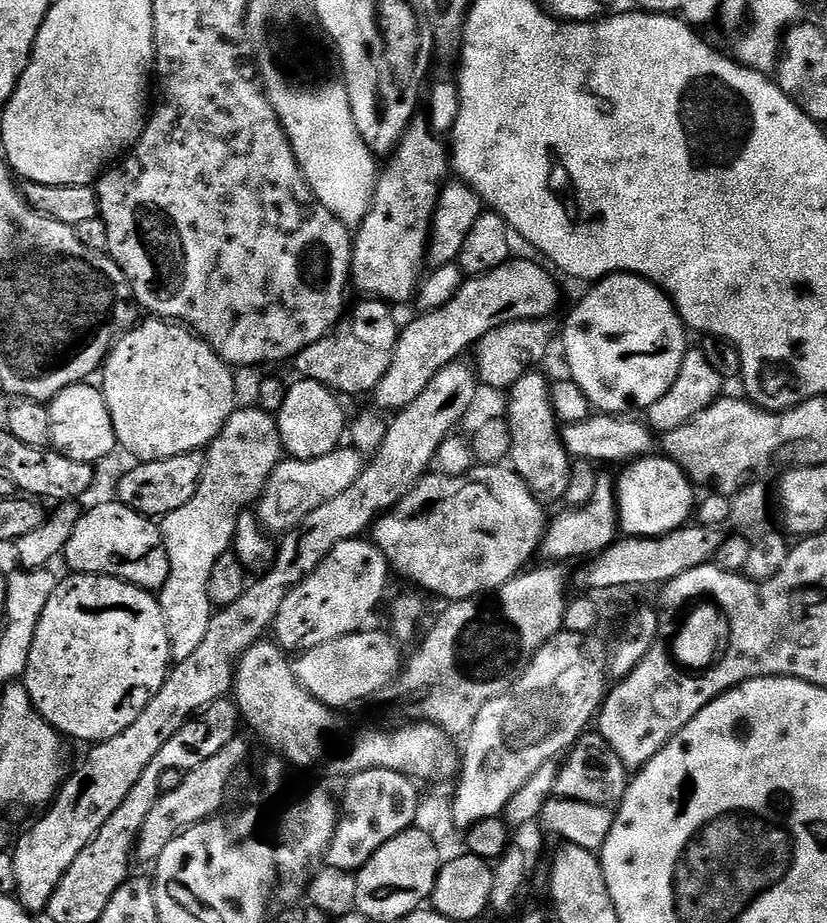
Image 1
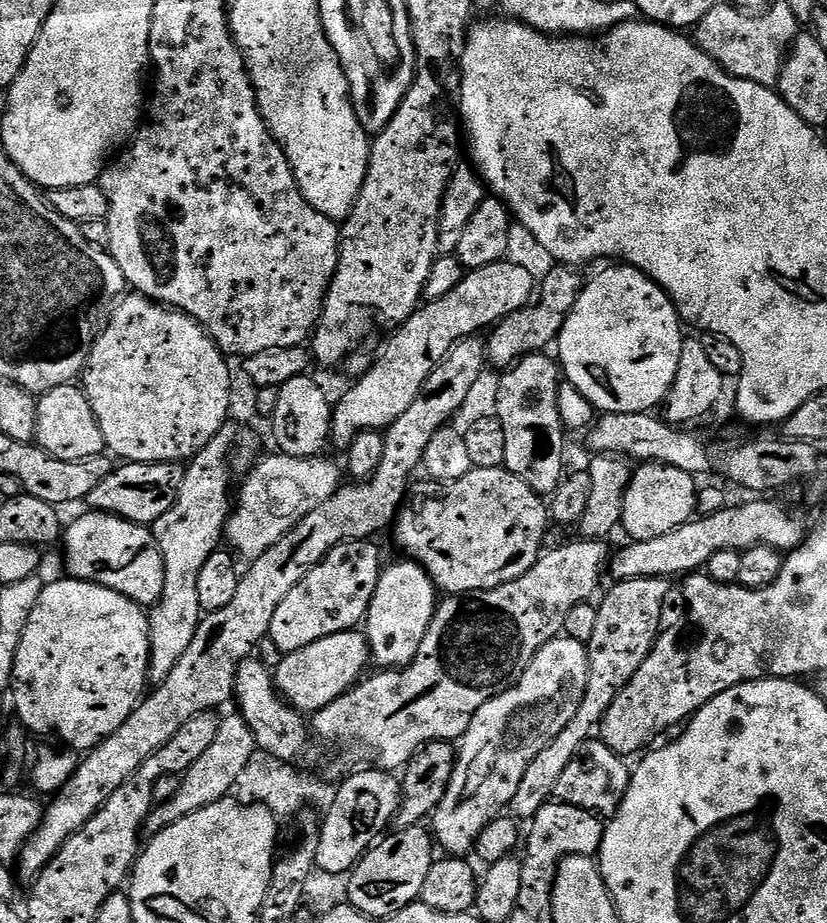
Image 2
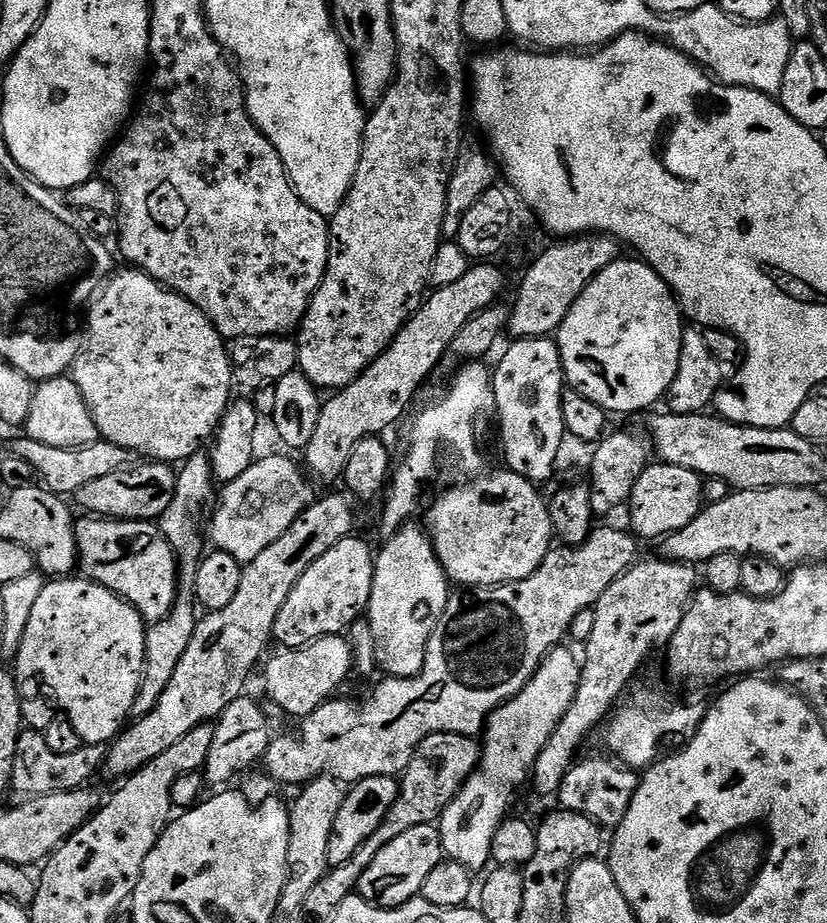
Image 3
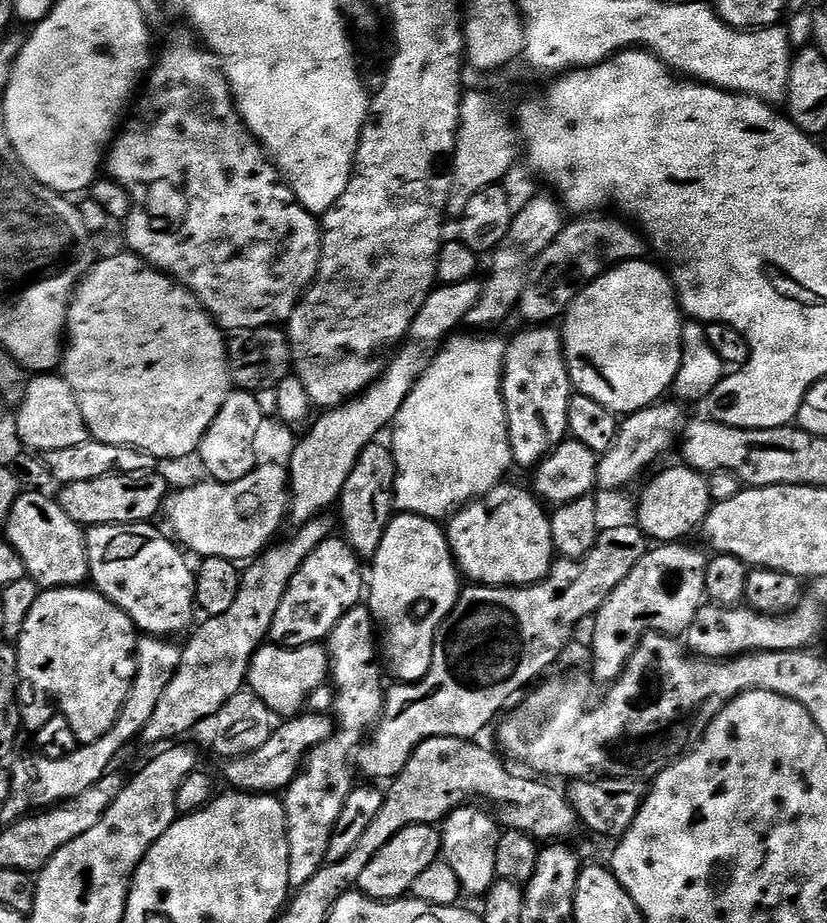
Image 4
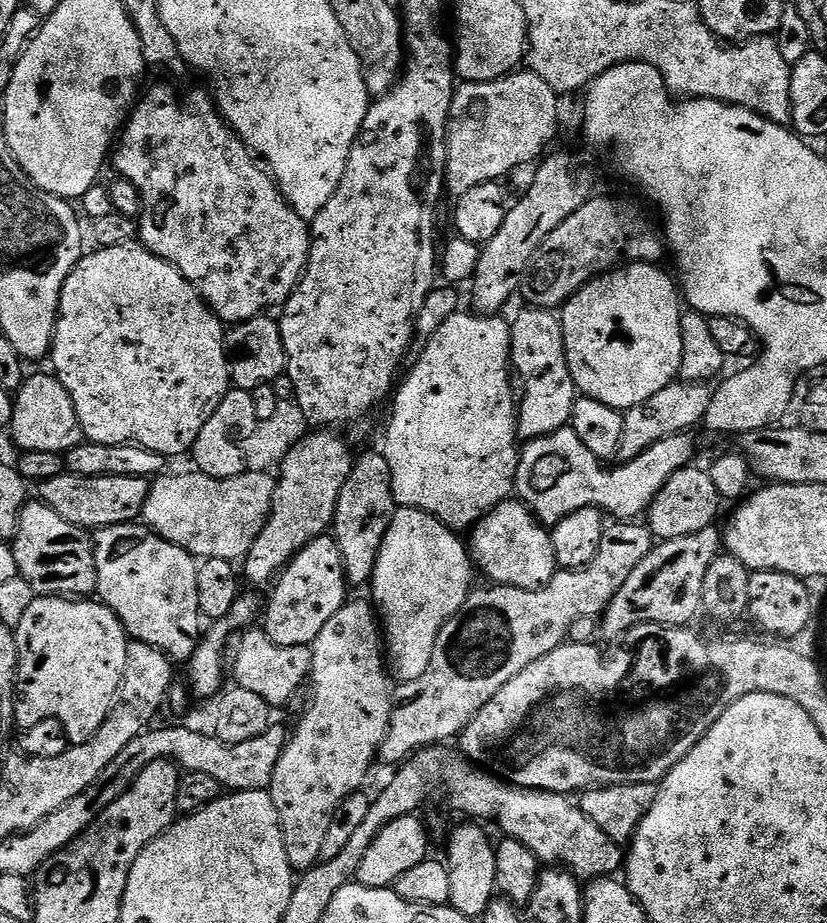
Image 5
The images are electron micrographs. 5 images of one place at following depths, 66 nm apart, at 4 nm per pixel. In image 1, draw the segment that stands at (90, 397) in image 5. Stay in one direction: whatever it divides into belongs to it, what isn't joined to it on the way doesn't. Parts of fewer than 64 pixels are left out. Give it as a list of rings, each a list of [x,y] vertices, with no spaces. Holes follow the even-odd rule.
[[[159,318],[141,319],[136,327],[127,329],[117,339],[116,343],[109,350],[108,356],[104,359],[102,371],[98,376],[98,387],[104,393],[104,401],[110,410],[110,418],[114,422],[114,434],[116,435],[117,445],[140,462],[165,460],[166,458],[181,456],[187,452],[200,452],[207,449],[208,445],[216,439],[216,436],[222,430],[222,426],[226,426],[226,422],[237,409],[235,404],[235,378],[230,365],[205,340],[196,335],[192,329],[185,328],[184,325],[170,320],[161,320]]]

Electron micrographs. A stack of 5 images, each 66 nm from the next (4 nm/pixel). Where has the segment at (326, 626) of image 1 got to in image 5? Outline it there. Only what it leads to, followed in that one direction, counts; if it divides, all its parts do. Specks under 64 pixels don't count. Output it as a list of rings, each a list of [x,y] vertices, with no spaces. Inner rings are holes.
[[[325,534],[318,538],[314,538],[314,542],[307,544],[307,546],[289,562],[288,567],[276,577],[274,583],[271,585],[270,591],[272,591],[272,593],[269,594],[268,600],[266,596],[266,603],[262,608],[262,631],[268,635],[270,642],[274,642],[278,646],[302,646],[303,648],[312,645],[318,638],[318,634],[322,634],[322,626],[326,626],[326,622],[330,622],[330,618],[334,618],[334,614],[338,614],[338,610],[342,610],[342,606],[350,596],[350,593],[348,593],[348,591],[350,591],[350,585],[346,578],[346,574],[344,573],[344,563],[342,562],[342,550],[338,548],[336,537],[331,534]]]

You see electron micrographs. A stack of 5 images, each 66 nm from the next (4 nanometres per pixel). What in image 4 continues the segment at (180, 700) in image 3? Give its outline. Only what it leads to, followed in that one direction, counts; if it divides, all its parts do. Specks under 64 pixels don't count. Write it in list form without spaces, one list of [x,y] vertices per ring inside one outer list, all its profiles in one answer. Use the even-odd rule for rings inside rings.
[[[328,518],[311,520],[295,531],[289,540],[281,539],[243,569],[238,598],[234,598],[234,606],[230,606],[226,614],[207,617],[203,621],[205,624],[187,637],[188,645],[183,645],[178,670],[170,686],[166,686],[166,694],[158,701],[154,718],[144,727],[142,740],[146,743],[163,745],[175,741],[180,738],[175,736],[198,727],[203,720],[211,721],[216,712],[245,687],[250,662],[269,639],[268,631],[274,614],[278,614],[278,602],[282,602],[282,594],[286,594],[286,586],[290,586],[290,578],[294,578],[306,558],[333,535]]]

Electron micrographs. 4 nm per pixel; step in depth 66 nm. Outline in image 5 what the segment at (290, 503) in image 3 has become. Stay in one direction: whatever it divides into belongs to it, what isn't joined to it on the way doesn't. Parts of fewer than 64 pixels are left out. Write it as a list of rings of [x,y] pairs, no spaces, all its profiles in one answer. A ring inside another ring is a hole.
[[[197,470],[184,472],[181,476],[161,475],[153,479],[148,491],[146,506],[142,517],[143,523],[157,532],[171,544],[182,546],[191,556],[204,560],[243,561],[250,546],[258,538],[268,515],[272,513],[272,503],[276,494],[276,481],[267,471],[247,470],[238,477],[215,480]]]

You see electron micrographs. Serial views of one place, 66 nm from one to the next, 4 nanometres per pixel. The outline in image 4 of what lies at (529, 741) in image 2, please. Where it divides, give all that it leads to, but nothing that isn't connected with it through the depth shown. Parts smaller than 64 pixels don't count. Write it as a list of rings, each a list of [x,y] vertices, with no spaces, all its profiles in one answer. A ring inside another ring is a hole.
[[[480,806],[456,808],[442,821],[440,832],[442,859],[454,869],[454,874],[458,874],[460,891],[465,897],[482,898],[488,893],[490,886],[496,883],[498,877],[495,858],[498,855],[501,833],[502,828],[495,815]]]

